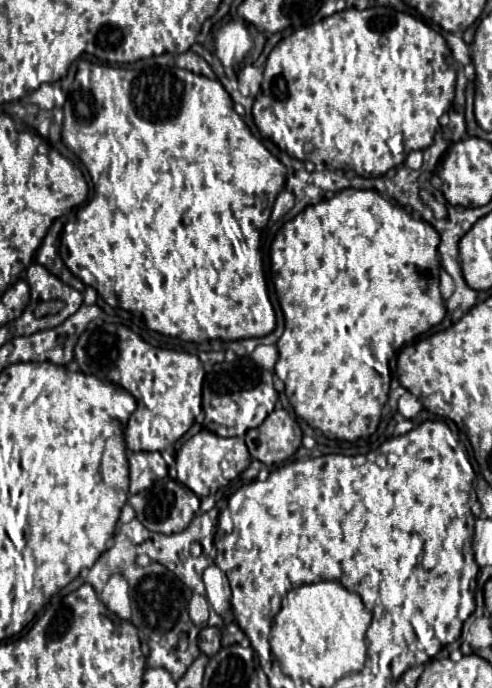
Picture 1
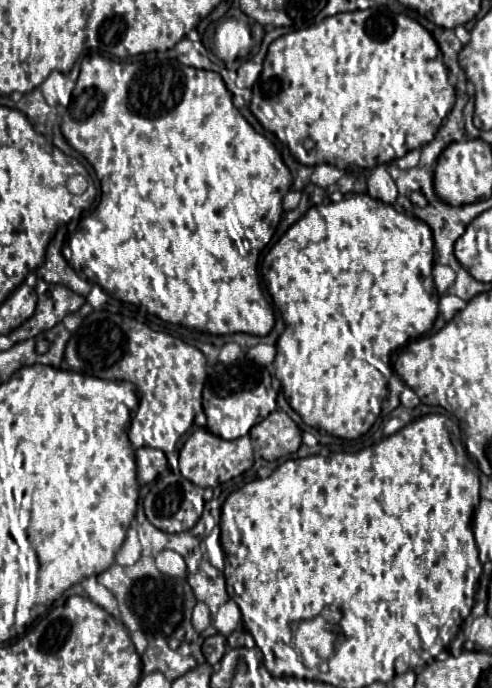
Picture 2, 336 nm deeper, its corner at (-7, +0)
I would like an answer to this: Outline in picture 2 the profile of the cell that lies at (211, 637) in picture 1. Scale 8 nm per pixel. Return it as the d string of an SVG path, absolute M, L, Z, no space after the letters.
M219 633L213 637L207 637L203 641L203 655L205 655L207 663L211 663L211 665L217 665L221 661L221 657L225 655L225 651L227 651L227 641Z

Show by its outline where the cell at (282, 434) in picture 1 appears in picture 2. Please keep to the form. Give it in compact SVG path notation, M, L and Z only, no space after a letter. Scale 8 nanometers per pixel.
M273 411L263 423L249 431L249 437L255 443L255 451L265 461L277 461L301 447L301 429L283 411Z

